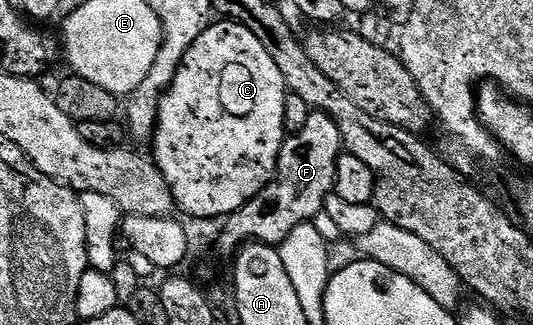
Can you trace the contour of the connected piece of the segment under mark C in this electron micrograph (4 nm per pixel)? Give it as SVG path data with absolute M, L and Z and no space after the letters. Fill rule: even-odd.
M228 19L210 25L191 51L183 55L183 63L169 90L161 96L157 130L151 142L151 160L163 179L167 179L173 204L189 217L218 217L238 213L275 175L281 145L286 139L284 99L287 90L279 67L267 55L263 43Z

